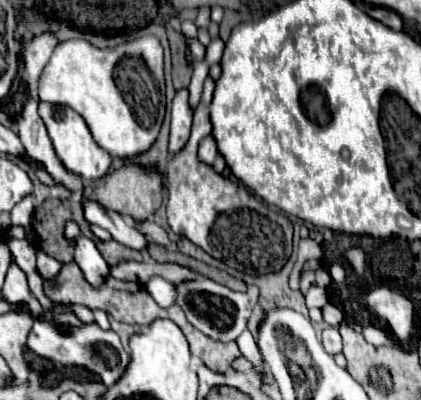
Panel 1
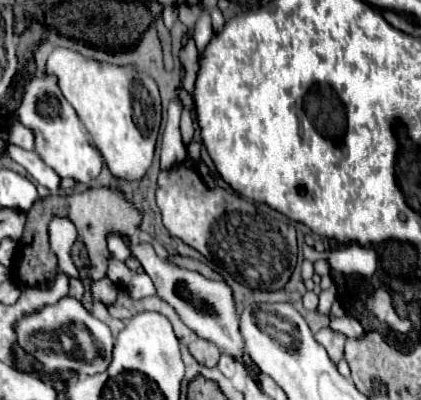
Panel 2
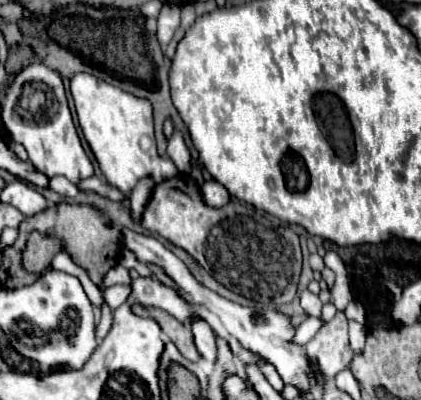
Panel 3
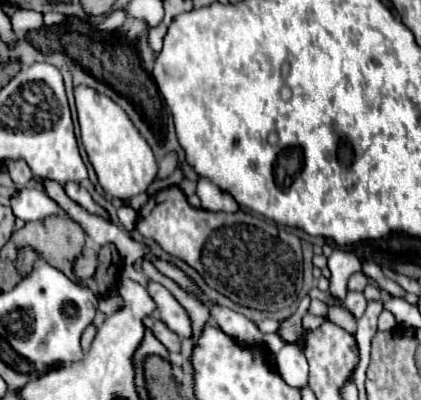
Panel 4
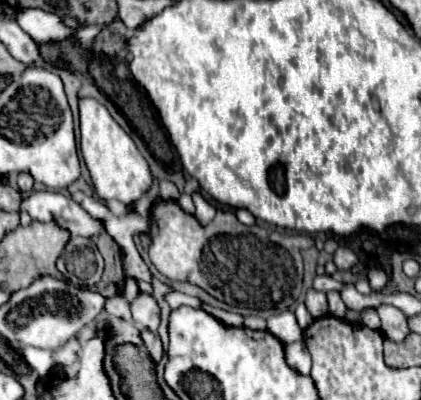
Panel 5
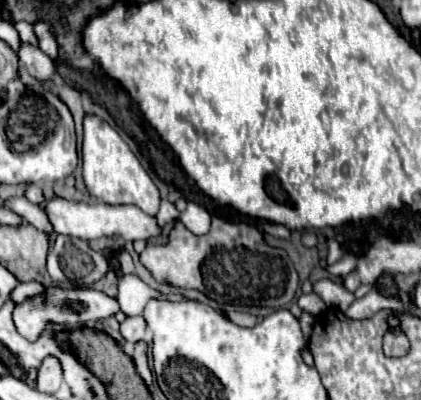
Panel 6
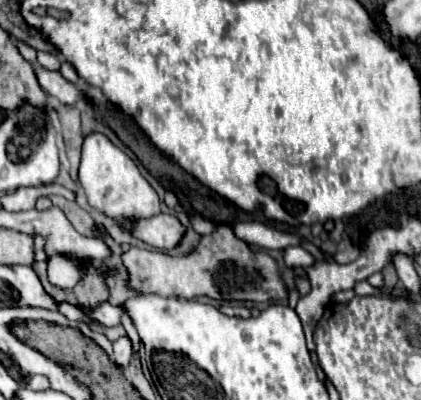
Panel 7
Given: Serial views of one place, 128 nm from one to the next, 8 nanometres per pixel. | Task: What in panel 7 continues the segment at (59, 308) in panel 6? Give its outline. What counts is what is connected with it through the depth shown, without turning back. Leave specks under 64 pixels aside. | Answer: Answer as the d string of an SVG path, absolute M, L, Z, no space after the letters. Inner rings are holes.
M102 302L94 308L82 308L88 318L94 322L100 322L102 326L116 326L120 324L120 306L114 306L110 302Z

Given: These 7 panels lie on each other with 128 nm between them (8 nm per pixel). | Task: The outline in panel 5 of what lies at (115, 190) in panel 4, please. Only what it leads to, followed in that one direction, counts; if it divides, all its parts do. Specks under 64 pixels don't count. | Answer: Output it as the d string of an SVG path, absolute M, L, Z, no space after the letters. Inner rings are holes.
M80 98L80 132L80 150L90 170L96 194L102 200L120 200L124 204L138 200L152 184L152 174L144 156L140 156L134 140L120 128L120 124L116 124L116 120L112 120L108 108L104 108L98 100Z

